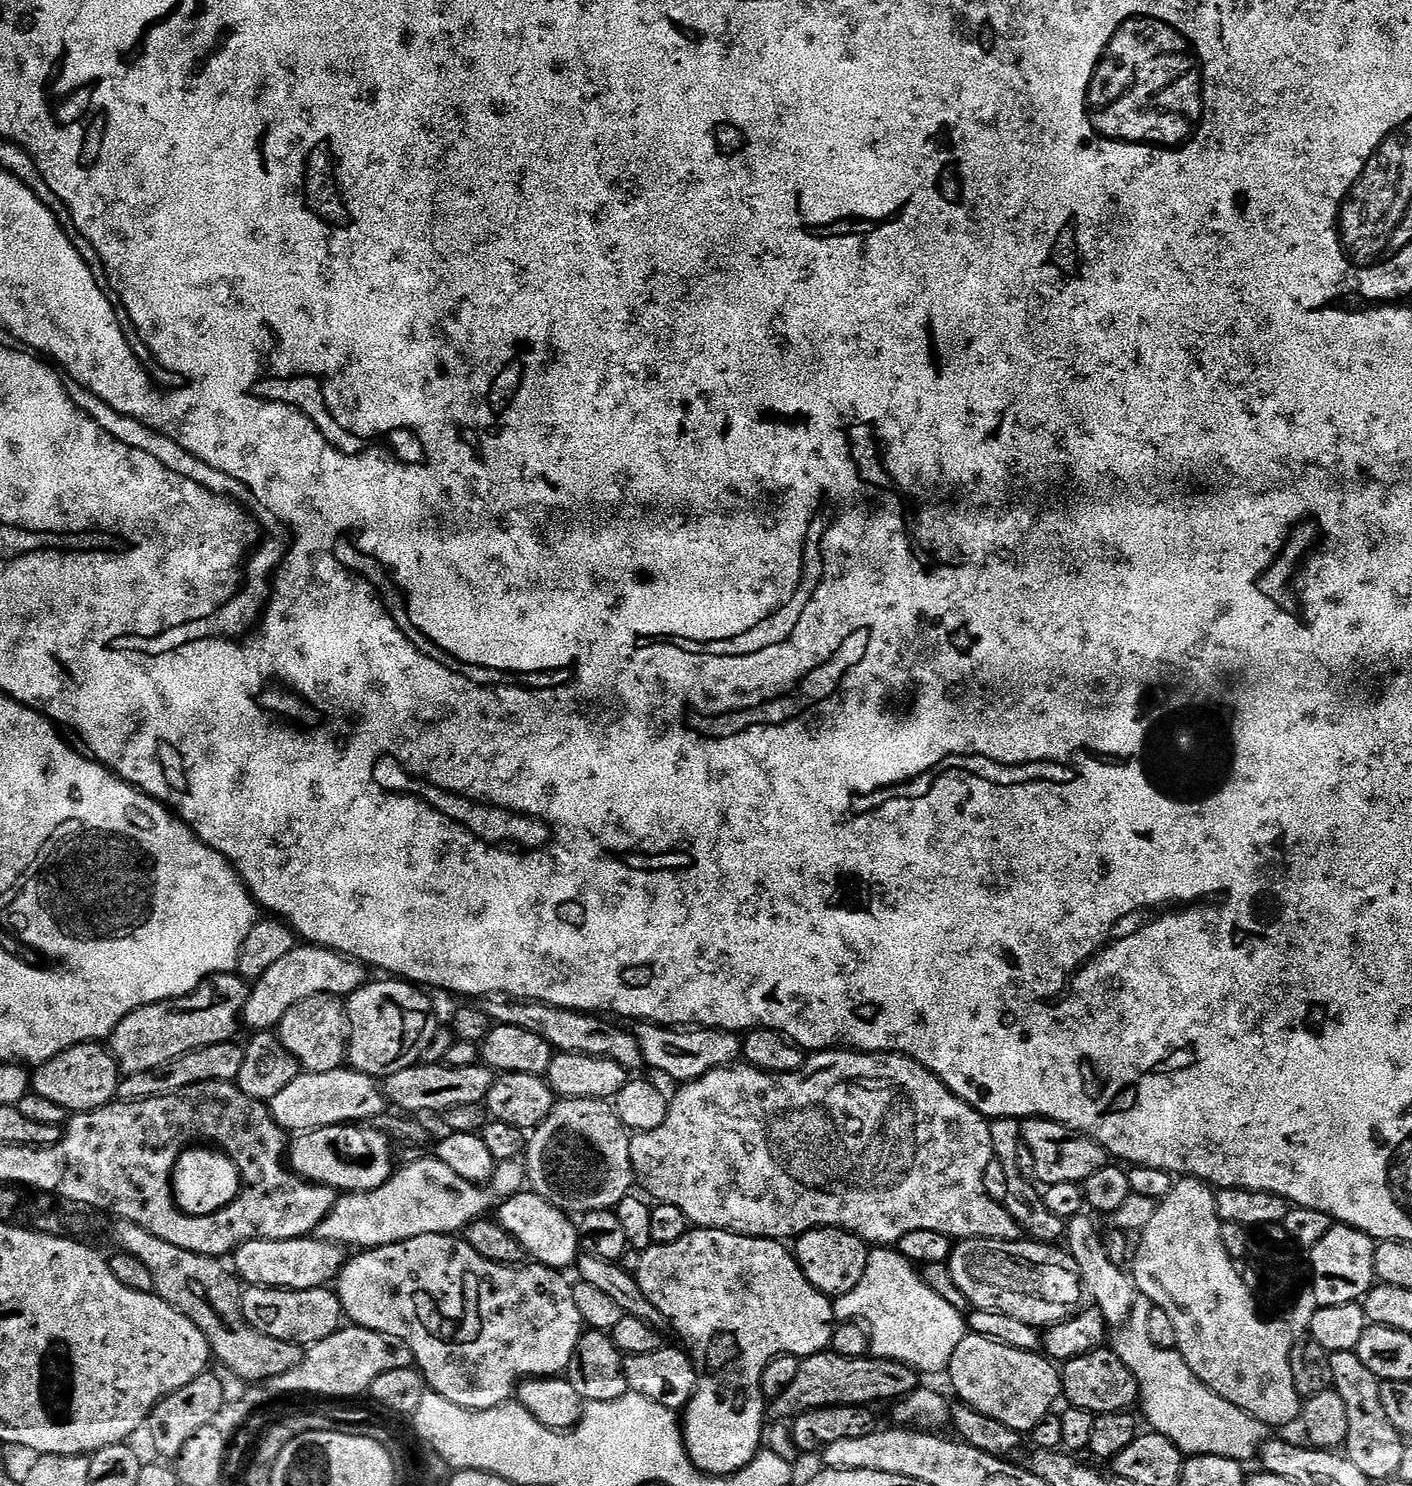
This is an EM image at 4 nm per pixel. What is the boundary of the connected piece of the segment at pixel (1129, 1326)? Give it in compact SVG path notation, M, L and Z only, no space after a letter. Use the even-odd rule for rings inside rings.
M1144 1302L1137 1303L1132 1310L1132 1316L1128 1323L1119 1329L1114 1343L1116 1351L1126 1362L1128 1369L1134 1374L1134 1378L1140 1384L1139 1403L1144 1404L1144 1416L1153 1433L1157 1436L1165 1436L1170 1442L1174 1442L1181 1453L1188 1456L1225 1456L1231 1460L1241 1462L1255 1461L1260 1446L1266 1439L1266 1425L1258 1418L1254 1418L1248 1412L1244 1412L1238 1406L1234 1406L1229 1400L1224 1400L1212 1392L1190 1370L1190 1366L1184 1361L1184 1356L1176 1348L1160 1348L1152 1341L1148 1329L1149 1305Z

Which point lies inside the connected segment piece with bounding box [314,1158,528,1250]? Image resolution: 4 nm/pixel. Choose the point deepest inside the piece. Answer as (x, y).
(427, 1197)

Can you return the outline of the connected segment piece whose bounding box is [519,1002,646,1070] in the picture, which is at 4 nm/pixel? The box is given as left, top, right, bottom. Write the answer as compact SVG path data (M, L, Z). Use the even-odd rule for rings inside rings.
M528 1002L523 1005L519 1019L525 1025L534 1026L540 1036L546 1037L553 1049L561 1052L581 1052L586 1056L609 1056L624 1068L644 1068L644 1054L631 1031L623 1032L616 1024L607 1024L607 1019L587 1012L575 1012L569 1008L555 1008L552 1004ZM524 1019L524 1020L523 1020Z

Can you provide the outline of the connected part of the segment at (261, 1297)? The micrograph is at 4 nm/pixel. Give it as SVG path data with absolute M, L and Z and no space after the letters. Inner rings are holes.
M252 1286L243 1293L242 1307L246 1322L250 1322L254 1330L270 1338L294 1342L301 1346L311 1346L330 1338L330 1334L340 1331L345 1319L339 1296L328 1286L297 1292L289 1292L286 1288Z

